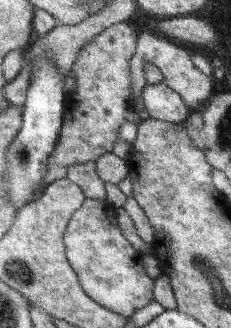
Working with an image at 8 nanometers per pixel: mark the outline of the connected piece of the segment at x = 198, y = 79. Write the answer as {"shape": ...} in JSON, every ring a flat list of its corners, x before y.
{"shape":[[142,30,137,36,137,47,135,53,130,59,129,65,132,77,132,108,138,113,141,120,149,119,151,116,146,112,144,102,142,100,142,91,148,84,145,77,145,62,158,67,163,74,164,80,178,96,184,99,189,110,195,110,199,104,206,102,214,92,213,81,203,72,200,72,191,61,192,56,184,48,181,48,174,41,153,33,151,30]]}

